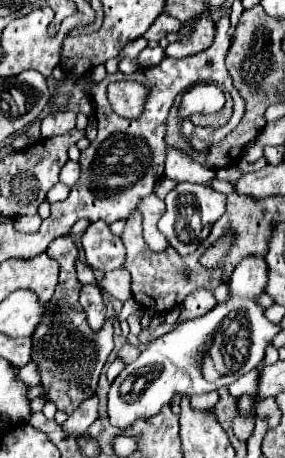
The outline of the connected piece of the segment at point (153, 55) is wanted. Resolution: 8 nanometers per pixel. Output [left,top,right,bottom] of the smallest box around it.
[138,48,166,68]

